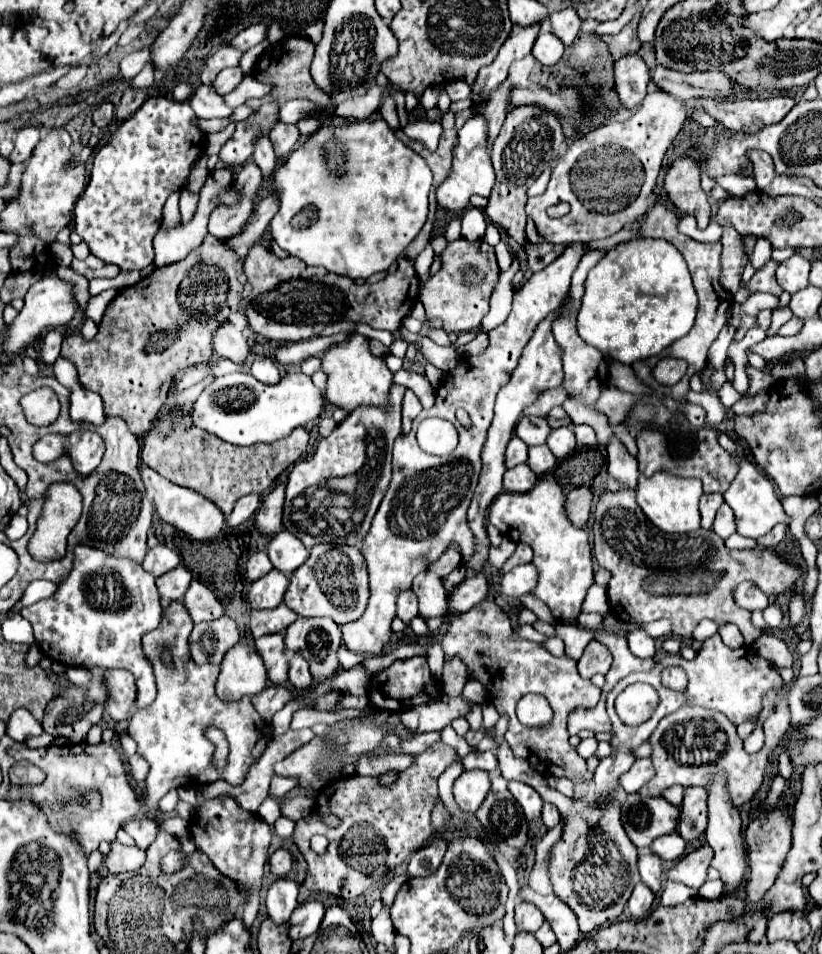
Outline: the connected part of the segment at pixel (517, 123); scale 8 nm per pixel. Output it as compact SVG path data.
M517 105L507 113L507 119L491 147L491 161L497 173L497 183L491 191L489 205L485 207L487 217L505 227L505 231L519 243L527 243L525 235L525 203L527 187L543 173L543 169L559 155L559 147L565 141L563 127L557 121L555 111L547 111L537 105Z

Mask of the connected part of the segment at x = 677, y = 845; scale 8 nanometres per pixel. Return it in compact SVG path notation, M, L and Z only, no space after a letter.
M679 833L663 835L663 839L655 839L655 843L651 843L651 851L655 851L663 861L677 861L685 853L685 841Z

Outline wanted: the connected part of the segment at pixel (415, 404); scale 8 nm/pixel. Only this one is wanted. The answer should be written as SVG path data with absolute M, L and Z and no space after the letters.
M407 389L405 391L405 397L403 397L403 435L411 431L411 421L419 413L421 413L421 403L415 397L415 393L411 389Z

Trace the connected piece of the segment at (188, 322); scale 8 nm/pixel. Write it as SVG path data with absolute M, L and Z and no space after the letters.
M207 235L201 247L191 251L179 263L157 267L151 275L143 277L139 283L119 291L119 295L109 303L95 339L87 341L77 331L67 333L61 357L69 359L77 367L79 381L87 389L101 395L107 415L123 417L131 433L143 437L153 427L153 421L167 399L167 393L171 389L171 377L175 377L175 373L185 367L209 361L211 333L225 319L229 319L231 313L239 309L237 307L239 297L235 295L243 287L237 281L239 273L241 269L237 267L235 251L225 247L217 237Z

